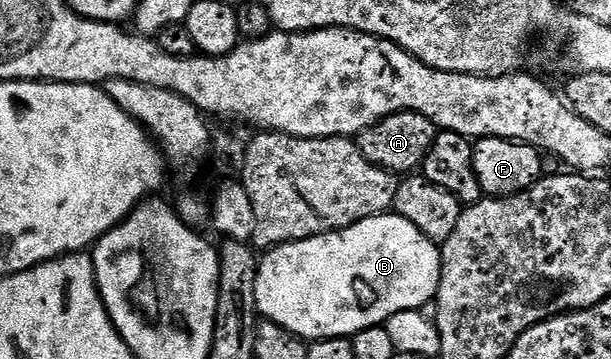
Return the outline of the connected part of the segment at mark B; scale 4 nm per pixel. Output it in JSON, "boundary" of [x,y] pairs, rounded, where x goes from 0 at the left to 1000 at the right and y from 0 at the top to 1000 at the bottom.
{"boundary":[[[630,593],[614,599],[612,604],[599,604],[592,616],[586,616],[579,627],[573,627],[558,643],[542,643],[532,655],[520,660],[507,660],[496,666],[486,677],[463,677],[460,688],[447,688],[437,702],[439,710],[424,724],[419,747],[419,861],[432,889],[448,894],[455,905],[462,905],[462,916],[475,916],[475,928],[481,928],[488,942],[499,950],[516,950],[520,944],[560,944],[574,939],[588,928],[592,916],[606,916],[633,903],[638,883],[645,883],[645,872],[658,872],[660,866],[684,866],[700,852],[712,836],[714,808],[720,791],[720,688],[700,666],[684,638],[678,638],[678,627],[671,627],[671,616],[664,616],[664,604],[646,593]]]}

